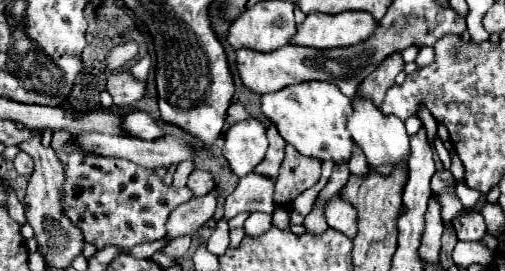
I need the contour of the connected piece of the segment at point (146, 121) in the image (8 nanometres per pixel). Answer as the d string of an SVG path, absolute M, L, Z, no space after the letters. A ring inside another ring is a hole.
M131 112L123 116L123 126L129 136L137 136L141 140L157 140L165 136L165 130L157 126L157 122L147 112Z

